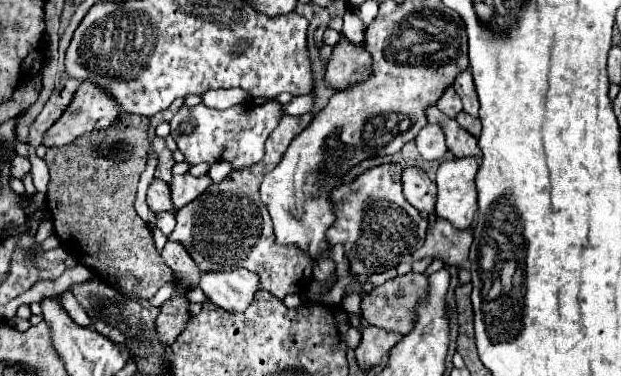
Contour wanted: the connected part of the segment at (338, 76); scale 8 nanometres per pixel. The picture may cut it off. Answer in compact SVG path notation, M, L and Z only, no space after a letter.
M346 36L332 48L332 58L326 68L326 84L340 92L350 90L356 82L364 82L372 72L372 62L362 64L360 58L372 58L366 50L366 44L352 44Z

